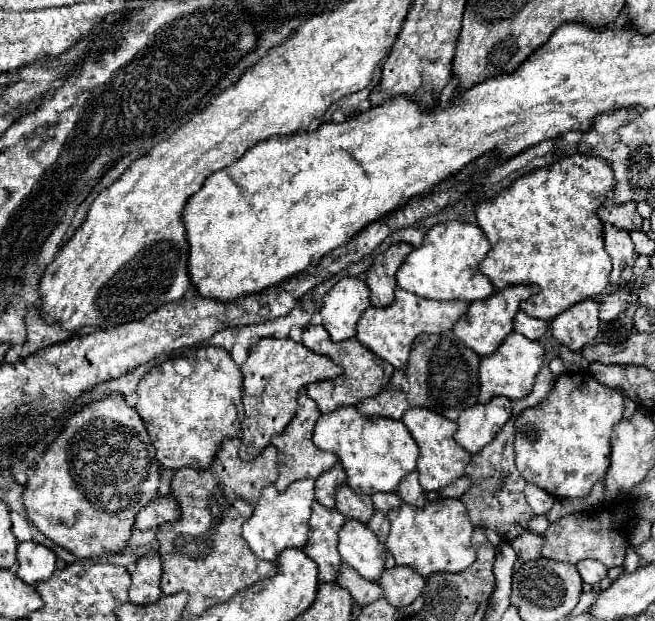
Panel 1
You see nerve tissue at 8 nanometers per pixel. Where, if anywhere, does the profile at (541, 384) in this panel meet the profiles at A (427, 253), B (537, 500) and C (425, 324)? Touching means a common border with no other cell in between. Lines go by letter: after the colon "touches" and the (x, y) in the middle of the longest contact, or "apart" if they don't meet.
A: apart
B: apart
C: apart

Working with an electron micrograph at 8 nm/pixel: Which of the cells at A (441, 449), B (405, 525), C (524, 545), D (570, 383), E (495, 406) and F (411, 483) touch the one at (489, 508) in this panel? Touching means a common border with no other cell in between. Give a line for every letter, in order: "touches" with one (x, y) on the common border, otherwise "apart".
A: touches (466, 465)
B: touches (467, 512)
C: touches (519, 533)
D: touches (515, 454)
E: touches (494, 437)
F: apart

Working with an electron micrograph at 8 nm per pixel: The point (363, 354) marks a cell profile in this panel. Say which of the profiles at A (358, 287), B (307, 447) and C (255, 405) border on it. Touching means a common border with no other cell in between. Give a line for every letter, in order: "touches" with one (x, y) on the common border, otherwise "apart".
A: touches (332, 339)
B: touches (313, 401)
C: touches (329, 359)

